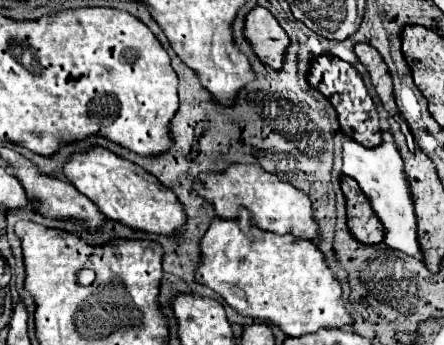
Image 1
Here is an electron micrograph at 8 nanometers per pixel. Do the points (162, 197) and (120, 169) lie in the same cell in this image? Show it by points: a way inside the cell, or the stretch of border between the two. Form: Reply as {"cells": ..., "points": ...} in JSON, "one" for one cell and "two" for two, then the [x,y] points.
{"cells":"one","points":[[140,187]]}

